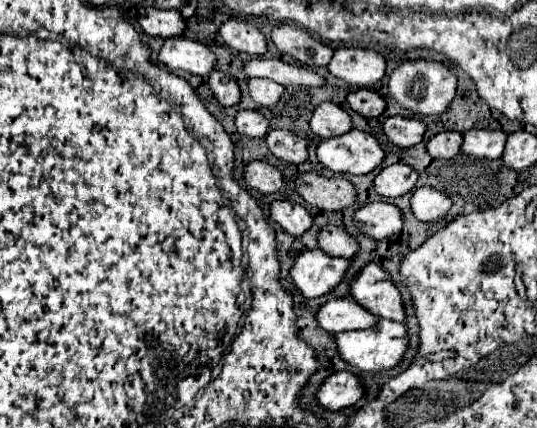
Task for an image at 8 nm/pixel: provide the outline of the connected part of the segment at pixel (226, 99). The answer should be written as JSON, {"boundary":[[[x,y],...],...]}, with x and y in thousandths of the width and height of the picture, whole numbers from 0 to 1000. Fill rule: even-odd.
{"boundary":[[[397,166],[389,180],[389,208],[397,217],[397,227],[415,245],[415,250],[430,250],[445,241],[445,203],[438,194],[434,180],[412,171],[412,166]]]}

